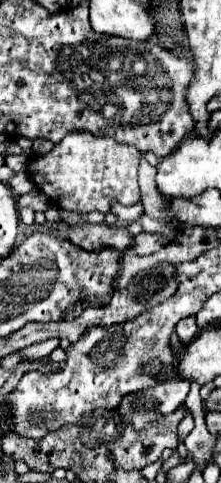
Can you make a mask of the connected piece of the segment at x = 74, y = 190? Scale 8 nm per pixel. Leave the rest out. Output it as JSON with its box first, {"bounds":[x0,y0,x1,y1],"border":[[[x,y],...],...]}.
{"bounds":[27,131,141,213],"border":[[[71,131],[71,133],[69,133],[61,143],[57,143],[49,153],[33,157],[33,159],[29,161],[27,173],[33,173],[33,175],[31,175],[31,181],[33,181],[33,183],[35,183],[35,185],[37,185],[49,199],[57,199],[57,205],[59,205],[59,207],[65,207],[65,209],[75,211],[75,213],[89,213],[89,211],[101,211],[99,205],[103,205],[103,209],[105,209],[105,205],[107,205],[107,209],[109,209],[109,203],[111,203],[113,199],[121,201],[123,205],[133,205],[133,203],[137,203],[137,201],[141,199],[141,197],[139,197],[139,185],[137,185],[137,169],[139,169],[139,161],[141,161],[141,151],[137,151],[137,149],[131,147],[131,145],[119,143],[119,141],[115,141],[113,137],[95,137],[95,135],[87,133],[87,131]]]}

